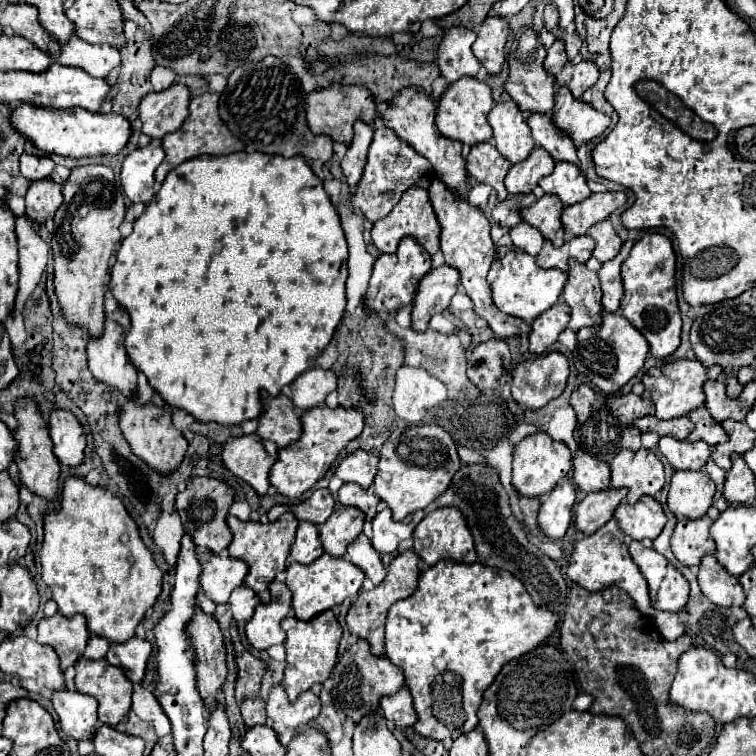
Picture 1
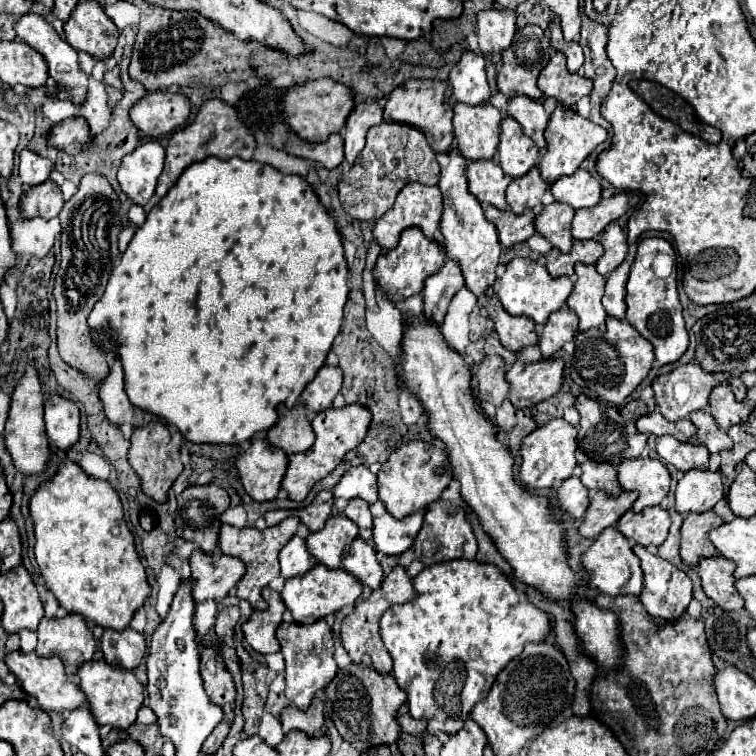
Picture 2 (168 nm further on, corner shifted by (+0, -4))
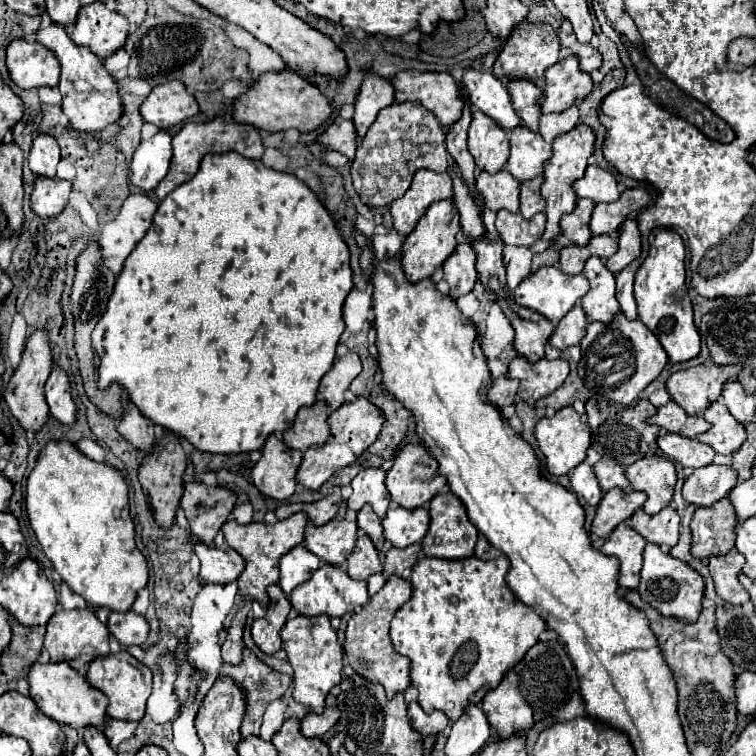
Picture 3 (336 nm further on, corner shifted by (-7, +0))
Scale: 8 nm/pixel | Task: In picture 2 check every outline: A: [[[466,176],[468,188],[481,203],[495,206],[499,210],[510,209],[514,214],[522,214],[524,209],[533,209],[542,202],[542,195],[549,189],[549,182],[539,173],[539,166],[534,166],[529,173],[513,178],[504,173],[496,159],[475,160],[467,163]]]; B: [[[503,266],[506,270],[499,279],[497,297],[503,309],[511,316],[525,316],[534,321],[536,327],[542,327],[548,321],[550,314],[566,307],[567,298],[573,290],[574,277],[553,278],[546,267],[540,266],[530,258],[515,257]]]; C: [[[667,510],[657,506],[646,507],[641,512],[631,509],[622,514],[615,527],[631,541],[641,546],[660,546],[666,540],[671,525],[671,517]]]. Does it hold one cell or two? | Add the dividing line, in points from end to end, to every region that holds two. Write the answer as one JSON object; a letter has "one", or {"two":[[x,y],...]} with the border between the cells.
{"A":{"two":[[513,179],[504,190],[509,208]]},"B":"one","C":"one"}

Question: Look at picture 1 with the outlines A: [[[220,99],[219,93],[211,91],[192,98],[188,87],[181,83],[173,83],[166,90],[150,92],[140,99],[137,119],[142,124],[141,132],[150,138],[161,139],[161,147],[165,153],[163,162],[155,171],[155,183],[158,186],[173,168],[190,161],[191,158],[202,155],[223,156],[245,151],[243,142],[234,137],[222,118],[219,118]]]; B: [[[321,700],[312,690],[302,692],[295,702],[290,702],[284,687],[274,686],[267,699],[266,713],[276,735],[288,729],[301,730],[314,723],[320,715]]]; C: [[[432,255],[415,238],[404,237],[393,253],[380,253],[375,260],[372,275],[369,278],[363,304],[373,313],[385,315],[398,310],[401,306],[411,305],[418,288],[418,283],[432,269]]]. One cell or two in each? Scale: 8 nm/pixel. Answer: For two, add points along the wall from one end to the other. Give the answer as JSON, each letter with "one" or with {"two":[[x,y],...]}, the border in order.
{"A":{"two":[[192,98],[188,104],[188,113],[185,120],[177,129],[164,134],[160,138]]},"B":"one","C":"one"}

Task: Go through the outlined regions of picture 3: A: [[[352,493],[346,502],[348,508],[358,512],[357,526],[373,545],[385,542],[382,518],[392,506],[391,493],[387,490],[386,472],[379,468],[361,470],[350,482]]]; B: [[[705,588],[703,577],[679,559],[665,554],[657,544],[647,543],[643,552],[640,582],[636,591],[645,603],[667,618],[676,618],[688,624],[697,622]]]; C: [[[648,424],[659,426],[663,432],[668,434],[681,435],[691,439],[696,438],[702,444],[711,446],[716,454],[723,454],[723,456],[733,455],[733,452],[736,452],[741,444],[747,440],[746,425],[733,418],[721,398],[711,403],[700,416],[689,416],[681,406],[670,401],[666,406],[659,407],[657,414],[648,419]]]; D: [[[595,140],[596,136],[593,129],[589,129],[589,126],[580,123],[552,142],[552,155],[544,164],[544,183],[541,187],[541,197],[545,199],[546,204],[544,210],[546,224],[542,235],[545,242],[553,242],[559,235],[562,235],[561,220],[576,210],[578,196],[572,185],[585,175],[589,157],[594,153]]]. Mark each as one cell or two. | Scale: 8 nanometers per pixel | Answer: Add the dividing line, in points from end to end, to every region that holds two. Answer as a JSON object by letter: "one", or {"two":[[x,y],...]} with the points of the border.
{"A":{"two":[[358,512],[368,504],[381,519]]},"B":"one","C":{"two":[[702,415],[709,426],[695,437]]},"D":"one"}

